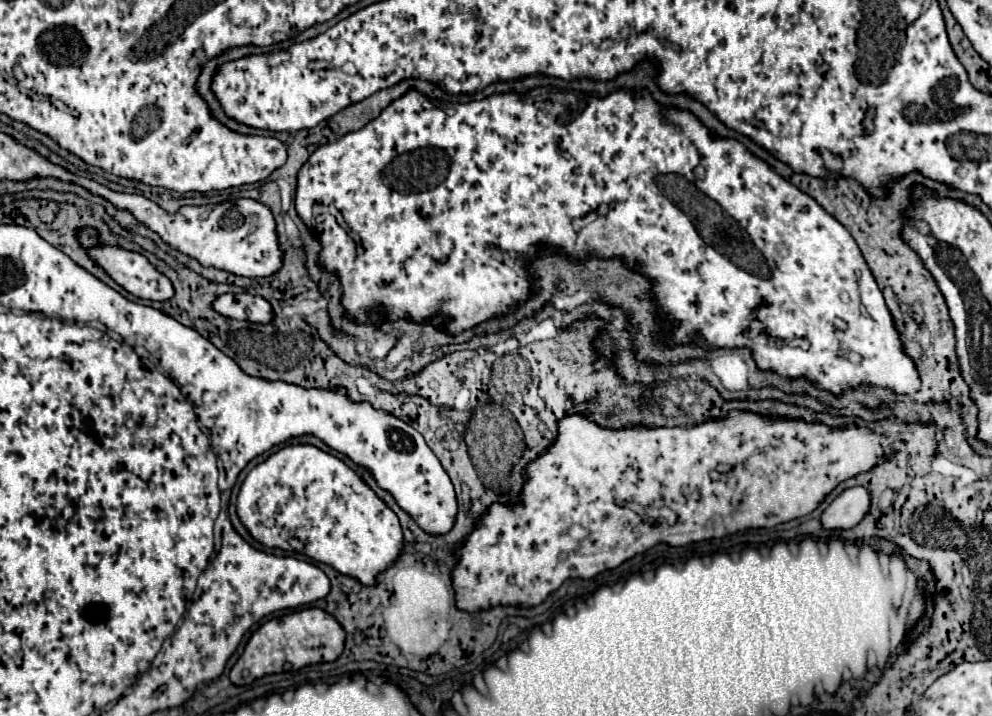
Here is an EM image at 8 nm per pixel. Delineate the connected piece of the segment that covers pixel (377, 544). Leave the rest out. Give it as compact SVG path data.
M289 444L257 464L239 490L237 514L257 542L311 556L333 566L339 574L359 580L363 586L377 586L377 576L395 564L403 550L403 530L395 512L343 460L313 444Z

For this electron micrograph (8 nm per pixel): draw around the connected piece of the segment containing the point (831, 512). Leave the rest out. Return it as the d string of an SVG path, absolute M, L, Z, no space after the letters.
M863 486L847 488L823 512L821 524L827 530L853 528L869 512L869 506L871 506L871 494L867 492L867 488L863 488Z

